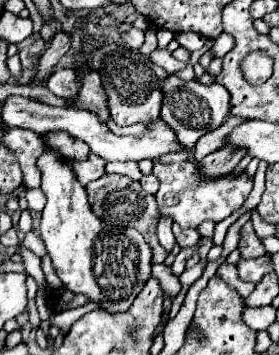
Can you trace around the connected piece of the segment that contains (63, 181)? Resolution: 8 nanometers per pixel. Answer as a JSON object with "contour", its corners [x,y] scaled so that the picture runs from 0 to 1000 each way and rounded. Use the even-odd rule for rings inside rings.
{"contour":[[[176,417],[133,456],[154,485],[147,535],[168,552],[140,659],[226,806],[262,828],[297,828],[348,851],[376,879],[448,879],[541,783],[541,699],[484,642],[405,659],[319,580],[312,541],[262,501],[262,479],[219,451],[219,434]]]}

